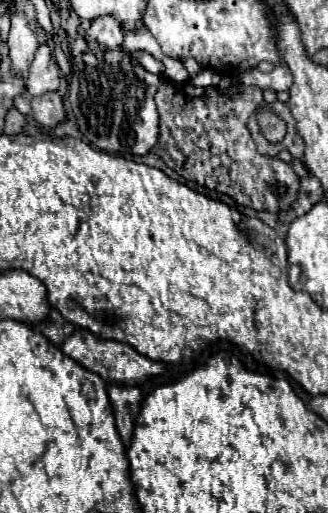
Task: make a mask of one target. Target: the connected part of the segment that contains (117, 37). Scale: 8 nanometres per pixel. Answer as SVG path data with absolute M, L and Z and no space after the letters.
M99 17L85 31L85 39L95 41L101 49L117 49L123 43L123 37L125 33L113 17Z

